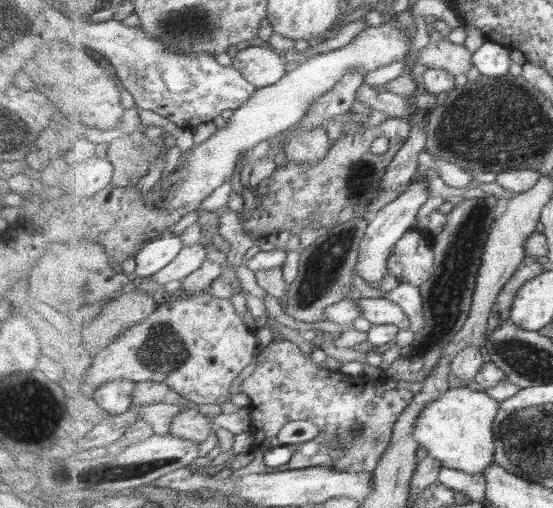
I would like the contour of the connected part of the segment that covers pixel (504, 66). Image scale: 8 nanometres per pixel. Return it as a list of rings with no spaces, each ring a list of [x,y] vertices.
[[[485,40],[473,53],[473,65],[481,76],[499,78],[508,74],[512,67],[510,51],[505,45]]]

